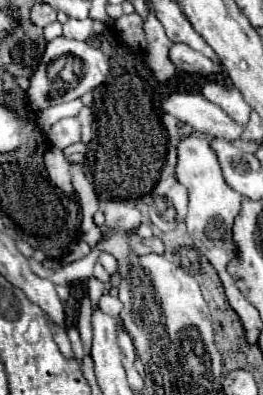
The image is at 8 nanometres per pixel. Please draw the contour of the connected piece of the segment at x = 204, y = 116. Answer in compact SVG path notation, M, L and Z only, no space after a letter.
M173 91L161 99L161 107L165 113L211 137L217 135L221 139L233 141L239 139L243 131L241 125L237 125L225 111L221 111L221 107L205 99L201 93Z

